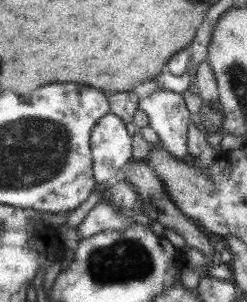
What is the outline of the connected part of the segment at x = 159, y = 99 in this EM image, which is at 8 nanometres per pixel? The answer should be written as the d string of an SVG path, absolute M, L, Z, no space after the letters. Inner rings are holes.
M155 89L144 99L138 100L138 108L147 115L148 126L160 142L160 147L178 160L187 155L187 124L189 112L181 93Z

